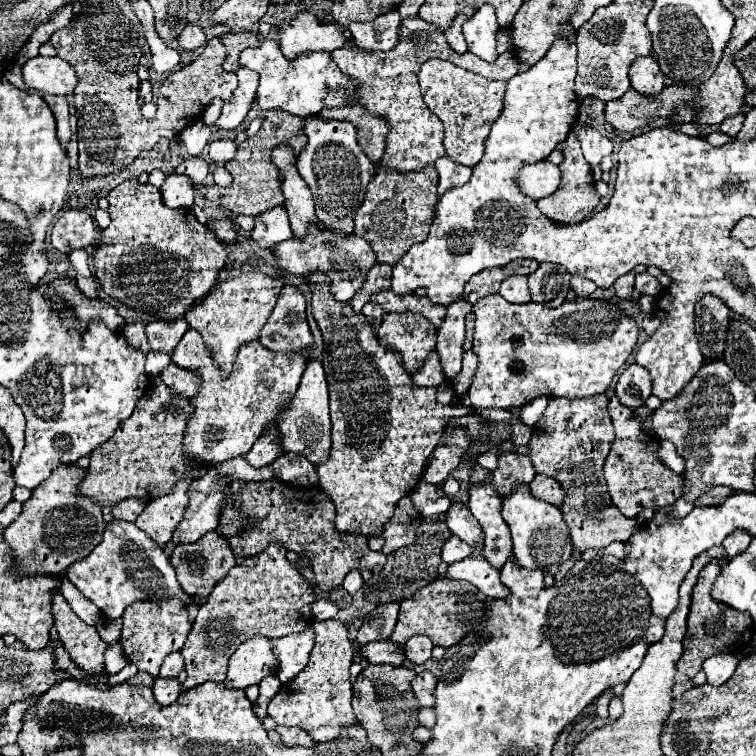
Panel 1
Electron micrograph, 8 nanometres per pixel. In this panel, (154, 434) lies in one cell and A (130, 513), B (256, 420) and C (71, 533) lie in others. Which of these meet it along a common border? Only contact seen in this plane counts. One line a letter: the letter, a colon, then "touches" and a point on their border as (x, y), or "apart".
A: touches (126, 498)
B: touches (184, 432)
C: touches (90, 498)

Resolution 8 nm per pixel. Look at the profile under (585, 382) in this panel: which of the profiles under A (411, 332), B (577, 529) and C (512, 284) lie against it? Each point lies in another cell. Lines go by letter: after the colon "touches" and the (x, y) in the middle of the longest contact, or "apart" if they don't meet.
A: apart
B: touches (576, 397)
C: touches (512, 302)

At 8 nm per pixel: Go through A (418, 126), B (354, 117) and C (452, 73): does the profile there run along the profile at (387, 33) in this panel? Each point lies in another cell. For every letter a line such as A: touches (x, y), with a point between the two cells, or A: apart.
A: touches (380, 50)
B: apart
C: apart

